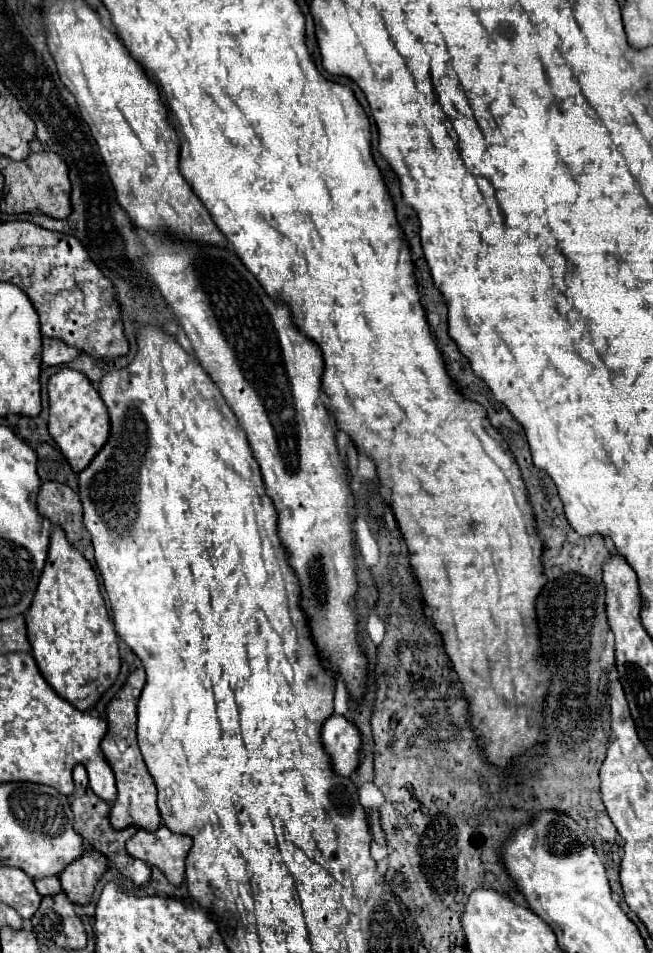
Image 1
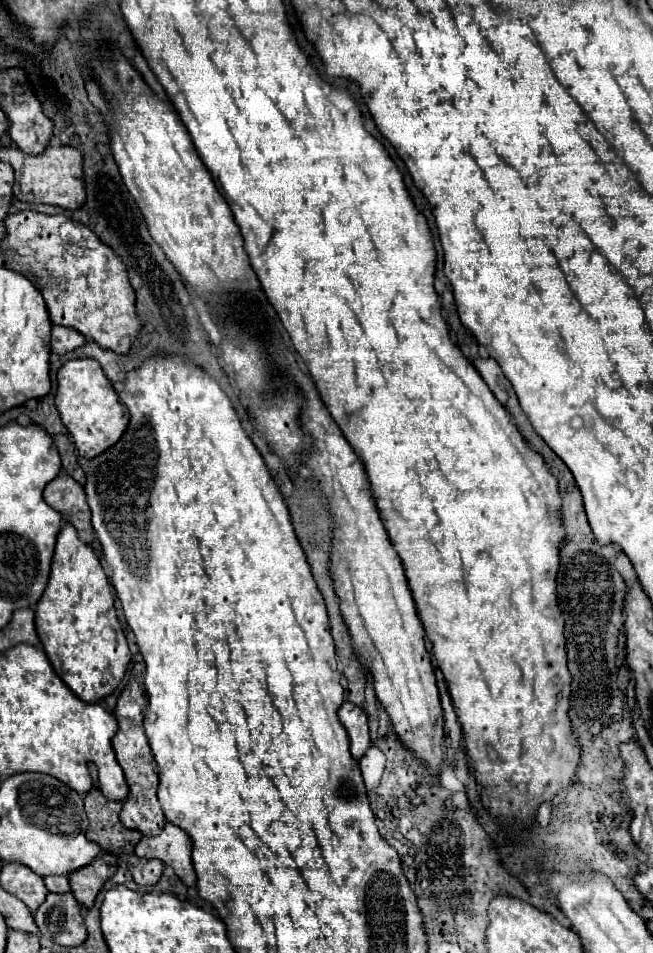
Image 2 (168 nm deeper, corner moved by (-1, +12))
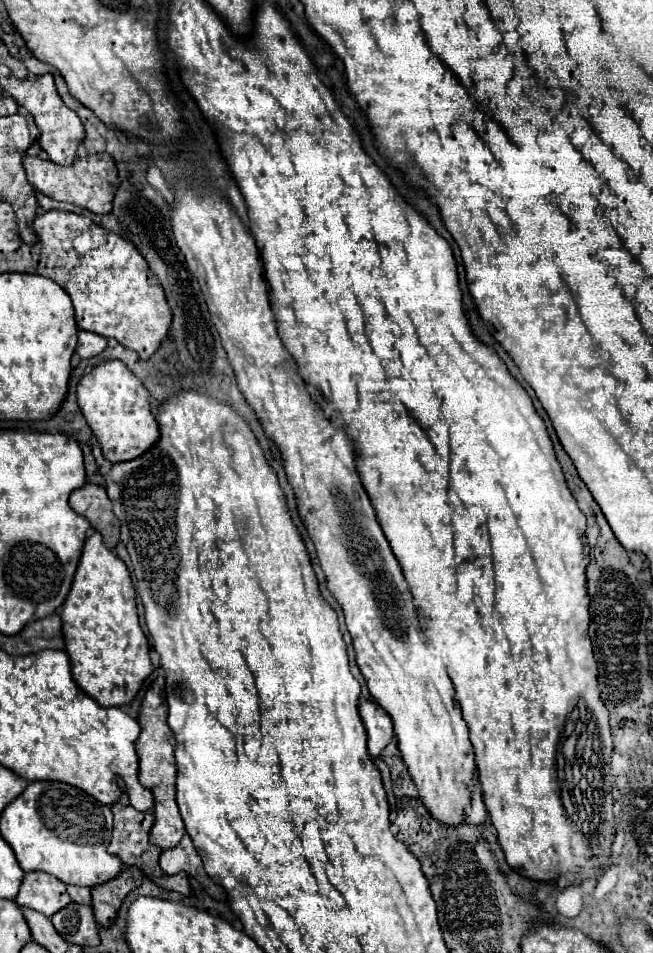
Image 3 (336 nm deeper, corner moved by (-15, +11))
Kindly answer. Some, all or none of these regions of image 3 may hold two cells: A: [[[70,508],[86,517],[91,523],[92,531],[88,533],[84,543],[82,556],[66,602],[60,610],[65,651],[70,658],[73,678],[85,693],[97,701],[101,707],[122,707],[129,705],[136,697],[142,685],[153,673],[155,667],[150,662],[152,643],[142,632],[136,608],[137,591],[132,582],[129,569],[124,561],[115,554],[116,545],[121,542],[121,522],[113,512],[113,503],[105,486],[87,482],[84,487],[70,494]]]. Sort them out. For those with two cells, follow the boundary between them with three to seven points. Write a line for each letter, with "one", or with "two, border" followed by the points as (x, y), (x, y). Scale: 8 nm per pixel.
A: two, border (92, 530), (96, 530), (101, 535), (103, 544), (113, 551)

